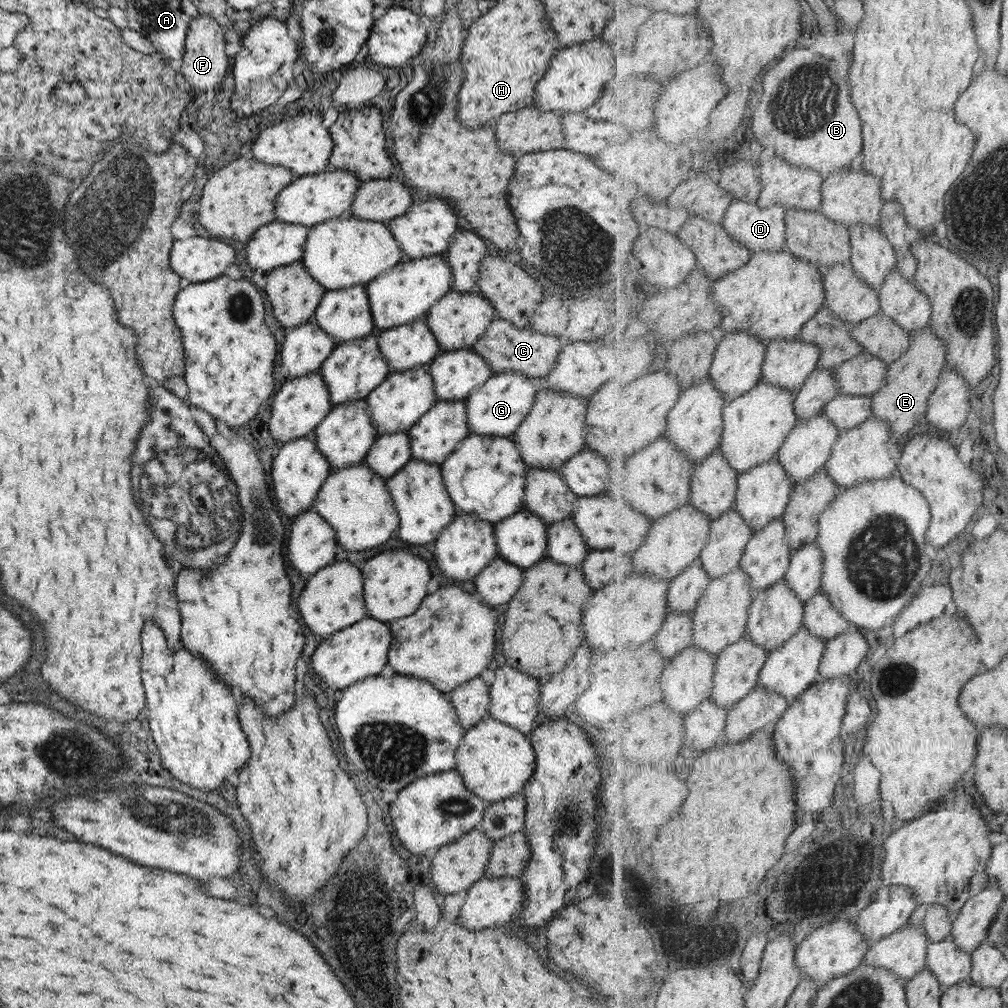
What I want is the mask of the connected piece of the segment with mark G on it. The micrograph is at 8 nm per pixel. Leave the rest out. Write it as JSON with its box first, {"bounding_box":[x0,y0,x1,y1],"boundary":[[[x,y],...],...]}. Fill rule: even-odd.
{"bounding_box":[464,372,536,438],"boundary":[[[519,372],[492,374],[464,400],[469,434],[509,438],[532,407],[536,389],[536,381]]]}

